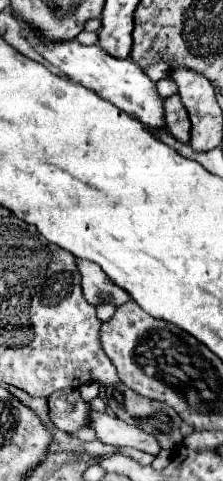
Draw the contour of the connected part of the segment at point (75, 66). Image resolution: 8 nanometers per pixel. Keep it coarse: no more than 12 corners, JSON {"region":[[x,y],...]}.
{"region":[[25,40],[71,82],[149,130],[165,128],[163,98],[131,58],[77,40]]}

